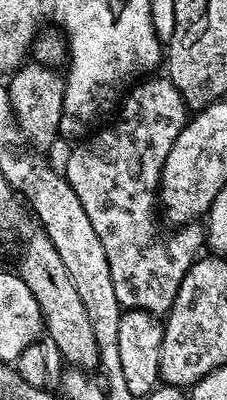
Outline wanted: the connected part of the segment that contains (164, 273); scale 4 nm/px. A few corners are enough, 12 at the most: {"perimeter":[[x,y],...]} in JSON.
{"perimeter":[[166,75],[72,144],[65,176],[124,310],[166,315],[205,245],[155,229],[189,110]]}

